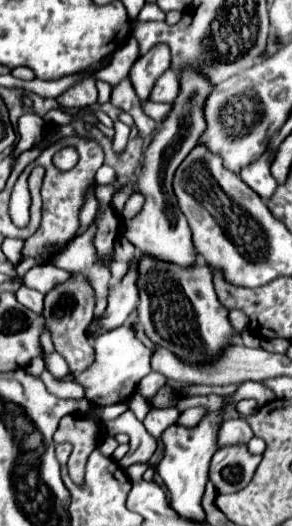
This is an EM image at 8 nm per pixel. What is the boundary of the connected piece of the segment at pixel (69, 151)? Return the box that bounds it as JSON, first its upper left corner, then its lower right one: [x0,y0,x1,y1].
[55,148,77,170]

